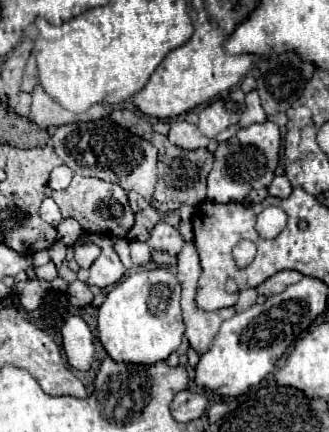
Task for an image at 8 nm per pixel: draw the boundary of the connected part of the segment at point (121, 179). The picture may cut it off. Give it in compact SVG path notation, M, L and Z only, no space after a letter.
M109 117L89 123L61 125L53 133L51 145L73 173L117 183L125 191L137 191L151 201L157 183L157 149L149 141L119 127Z

